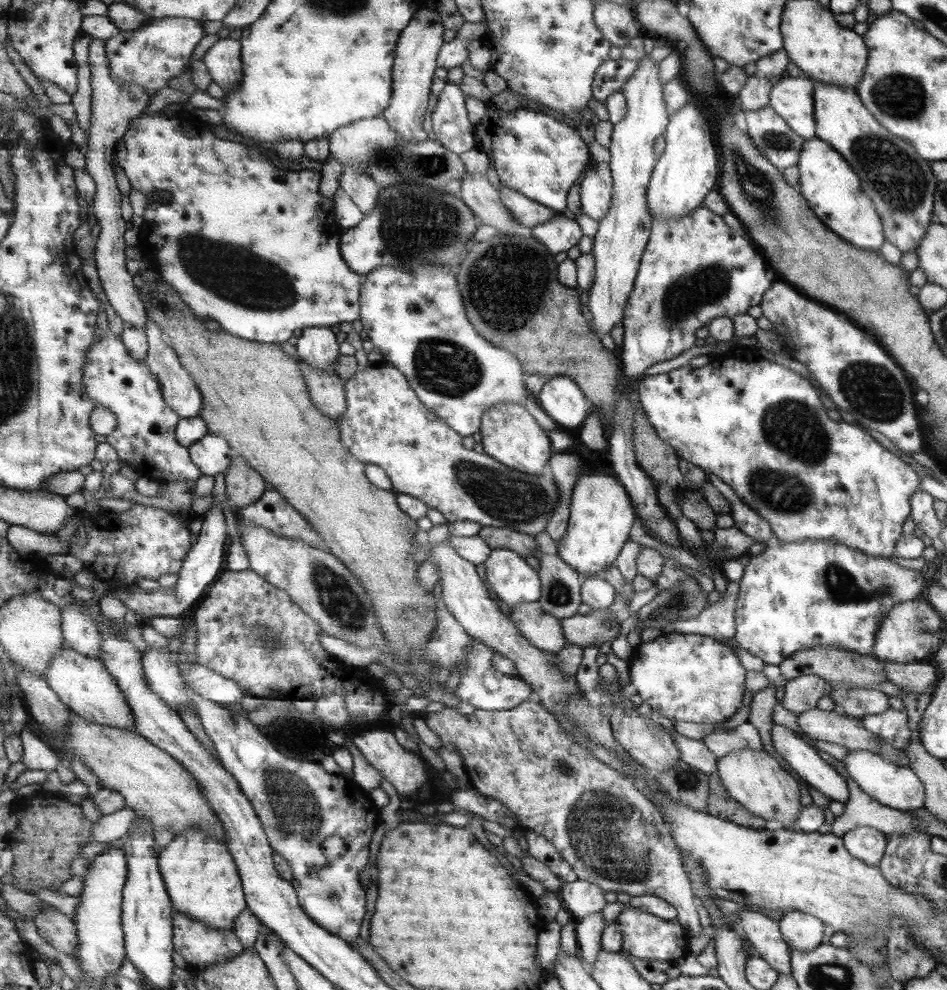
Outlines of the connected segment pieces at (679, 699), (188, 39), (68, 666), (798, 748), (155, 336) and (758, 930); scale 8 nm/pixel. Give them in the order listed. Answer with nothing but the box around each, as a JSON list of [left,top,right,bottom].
[[628,632,745,724],[106,18,203,96],[45,648,139,733],[771,721,848,802],[145,318,205,419],[738,911,790,974]]

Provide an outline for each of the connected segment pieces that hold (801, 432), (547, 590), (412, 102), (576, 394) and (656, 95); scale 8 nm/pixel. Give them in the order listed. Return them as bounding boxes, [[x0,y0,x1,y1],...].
[[635,358,919,556],[536,554,580,620],[379,6,443,142],[535,376,591,430],[587,57,667,338]]

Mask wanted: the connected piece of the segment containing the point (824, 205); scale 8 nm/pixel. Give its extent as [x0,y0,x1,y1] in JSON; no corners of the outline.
[796,136,886,250]

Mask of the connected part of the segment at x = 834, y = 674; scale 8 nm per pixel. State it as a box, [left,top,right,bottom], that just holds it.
[778,645,886,688]

